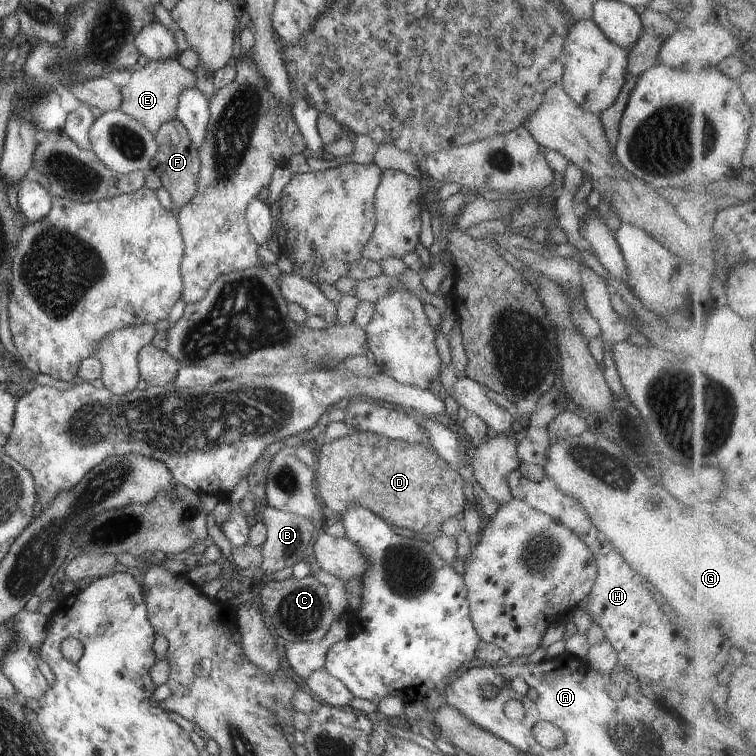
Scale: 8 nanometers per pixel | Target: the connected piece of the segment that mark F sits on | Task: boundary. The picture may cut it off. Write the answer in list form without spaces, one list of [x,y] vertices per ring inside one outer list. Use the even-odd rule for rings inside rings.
[[[176,119],[161,124],[155,132],[154,140],[157,144],[156,154],[151,158],[148,169],[159,176],[161,186],[169,193],[173,205],[181,209],[195,194],[200,166],[198,150],[188,138],[187,130]]]

